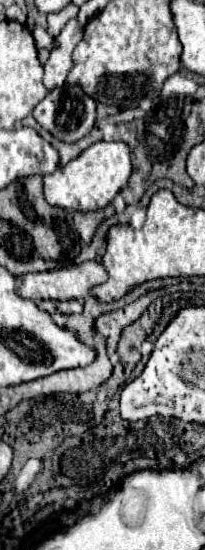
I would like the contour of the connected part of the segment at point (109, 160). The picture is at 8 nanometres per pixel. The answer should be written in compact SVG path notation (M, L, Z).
M97 141L65 167L43 177L45 199L51 205L67 207L69 211L93 211L105 207L125 185L131 175L131 151L123 141Z

